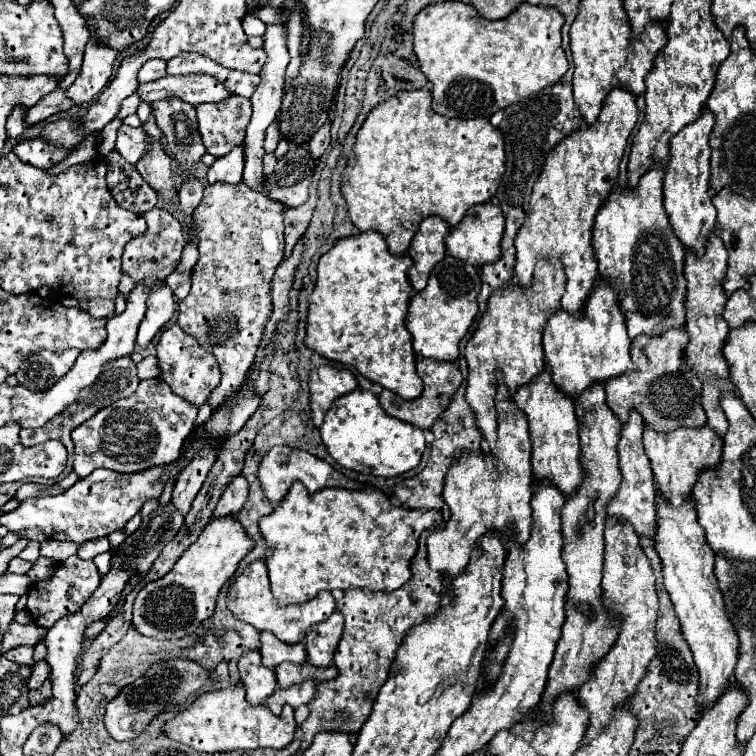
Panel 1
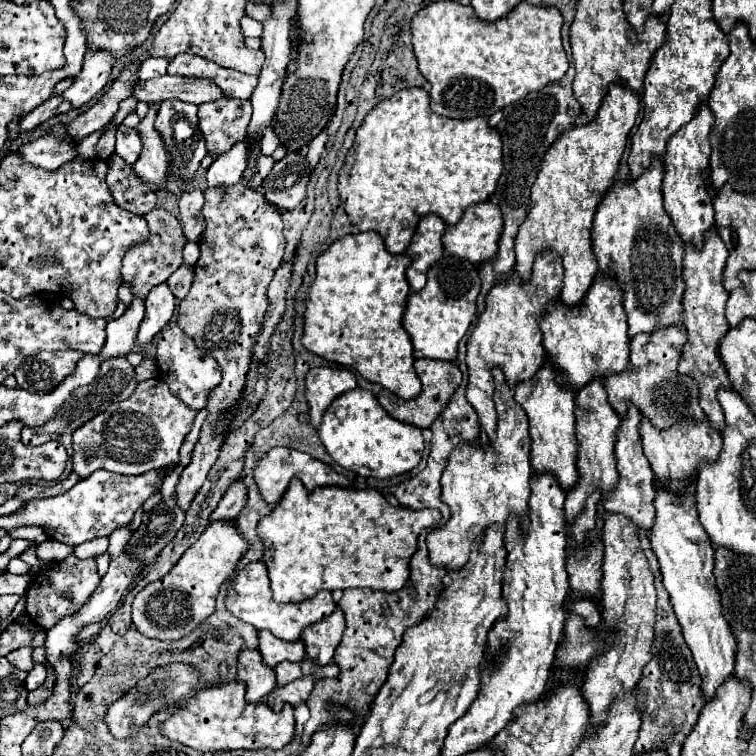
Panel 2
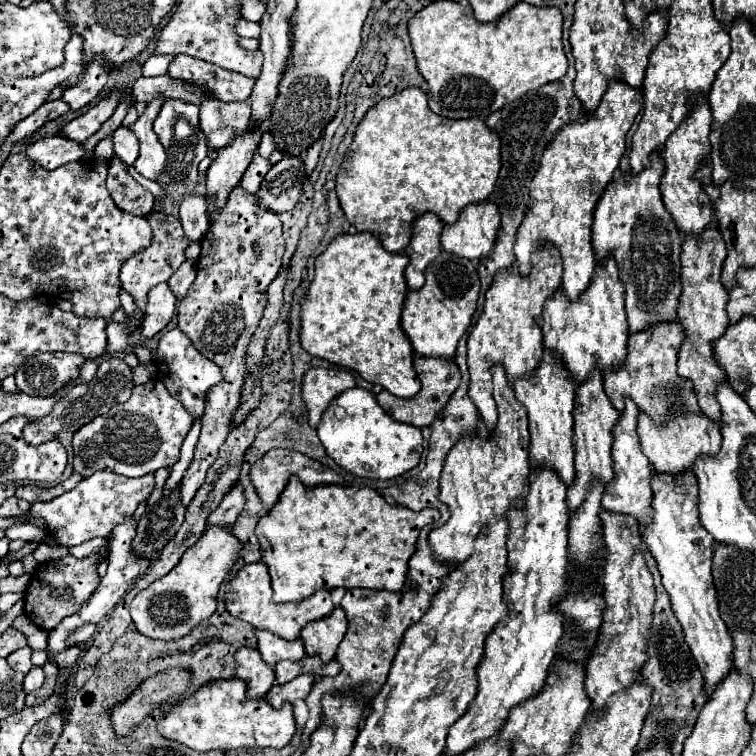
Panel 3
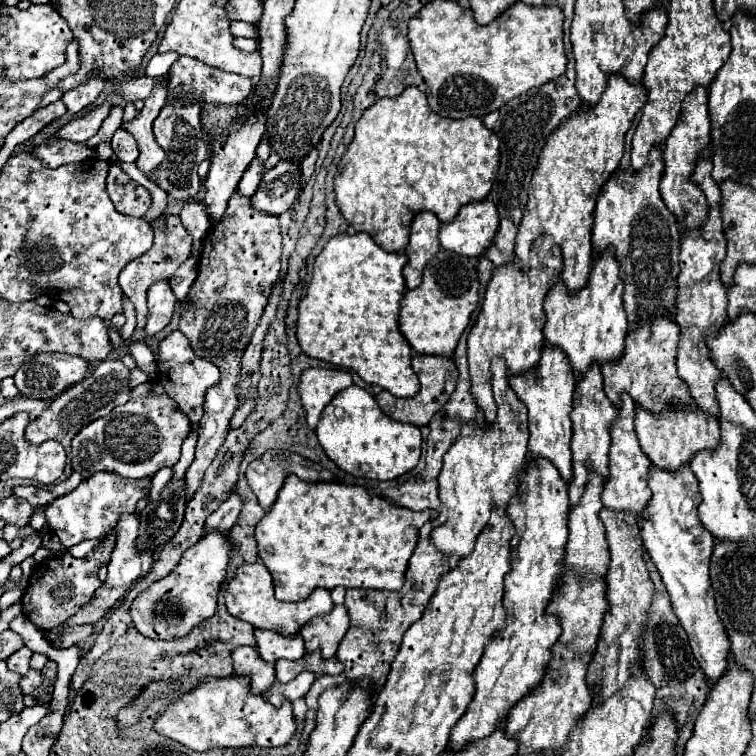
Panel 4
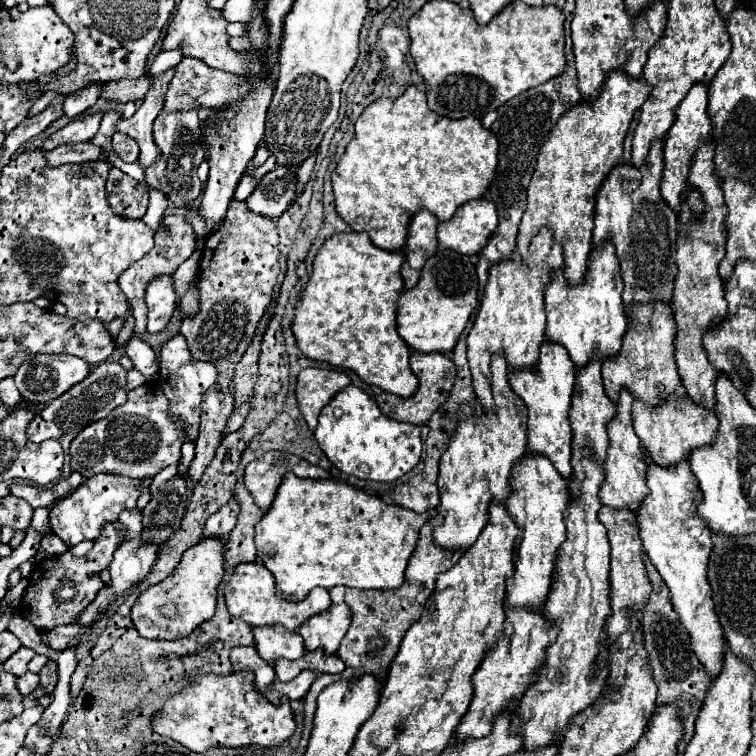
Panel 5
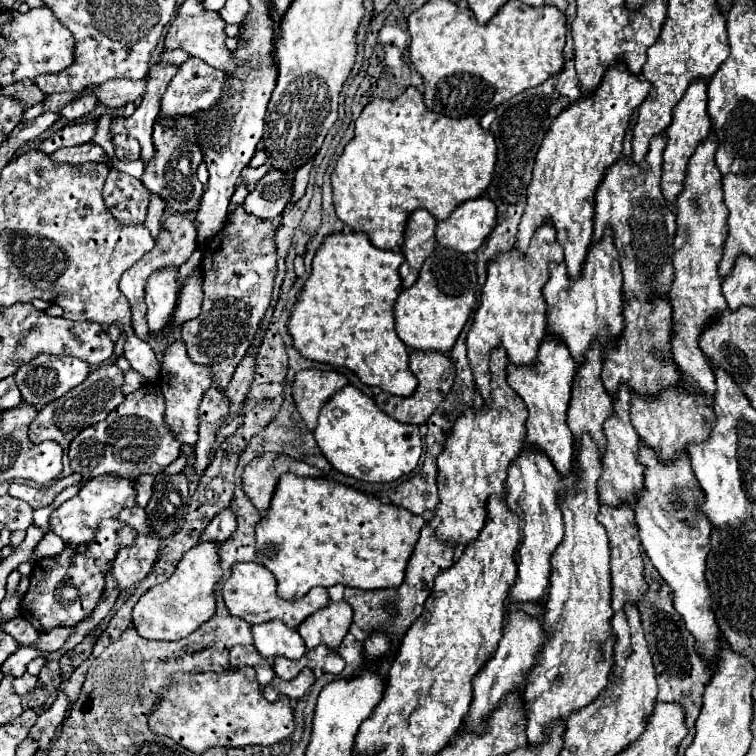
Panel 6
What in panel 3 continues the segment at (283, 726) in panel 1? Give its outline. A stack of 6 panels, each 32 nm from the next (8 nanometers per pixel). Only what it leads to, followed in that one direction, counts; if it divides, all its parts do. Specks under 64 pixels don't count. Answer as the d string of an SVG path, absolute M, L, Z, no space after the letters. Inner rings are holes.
M240 678L232 680L218 680L212 684L202 686L196 694L172 706L172 710L158 722L158 732L170 740L176 740L192 750L210 752L210 750L232 750L232 748L284 748L294 736L294 714L292 704L284 702L280 710L274 710L266 700L248 700L246 698L246 684Z

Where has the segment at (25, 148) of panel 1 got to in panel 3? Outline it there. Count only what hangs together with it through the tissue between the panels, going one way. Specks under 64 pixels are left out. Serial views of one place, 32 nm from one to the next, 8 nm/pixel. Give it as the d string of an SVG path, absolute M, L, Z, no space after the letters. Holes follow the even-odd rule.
M50 136L50 138L42 138L26 146L24 154L28 156L28 160L40 164L42 168L56 170L62 164L80 160L84 156L84 150L78 142L72 142L60 136Z

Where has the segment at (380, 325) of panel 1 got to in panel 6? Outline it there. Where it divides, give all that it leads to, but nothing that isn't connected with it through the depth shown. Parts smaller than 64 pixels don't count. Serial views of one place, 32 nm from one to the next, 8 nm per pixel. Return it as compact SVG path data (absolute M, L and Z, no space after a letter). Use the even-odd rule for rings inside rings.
M340 232L328 236L318 248L310 278L304 284L302 296L292 308L292 318L288 322L288 330L294 338L294 346L300 350L304 358L332 364L338 368L348 368L368 386L378 386L384 392L396 396L410 396L416 390L416 376L408 368L408 348L394 330L394 302L400 294L400 264L404 256L394 250L380 250L370 244L368 234L356 232Z

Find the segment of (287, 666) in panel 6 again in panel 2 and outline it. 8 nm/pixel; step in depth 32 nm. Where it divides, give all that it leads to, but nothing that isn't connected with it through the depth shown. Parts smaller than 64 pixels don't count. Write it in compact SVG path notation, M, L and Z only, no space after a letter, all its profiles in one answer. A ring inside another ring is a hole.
M282 662L282 664L278 664L278 666L274 668L274 670L276 670L276 676L278 676L278 686L284 686L284 680L290 682L294 676L298 676L298 674L292 672L292 668L296 668L296 672L298 672L298 668L300 668L300 676L302 676L302 664Z

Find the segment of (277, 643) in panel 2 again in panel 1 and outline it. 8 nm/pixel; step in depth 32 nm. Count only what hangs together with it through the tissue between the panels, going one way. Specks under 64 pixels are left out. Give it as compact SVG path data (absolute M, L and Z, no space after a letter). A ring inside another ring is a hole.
M262 632L260 636L260 654L262 654L262 664L270 670L274 670L282 662L294 662L294 664L304 664L308 660L304 644L286 644L278 640L272 632Z

